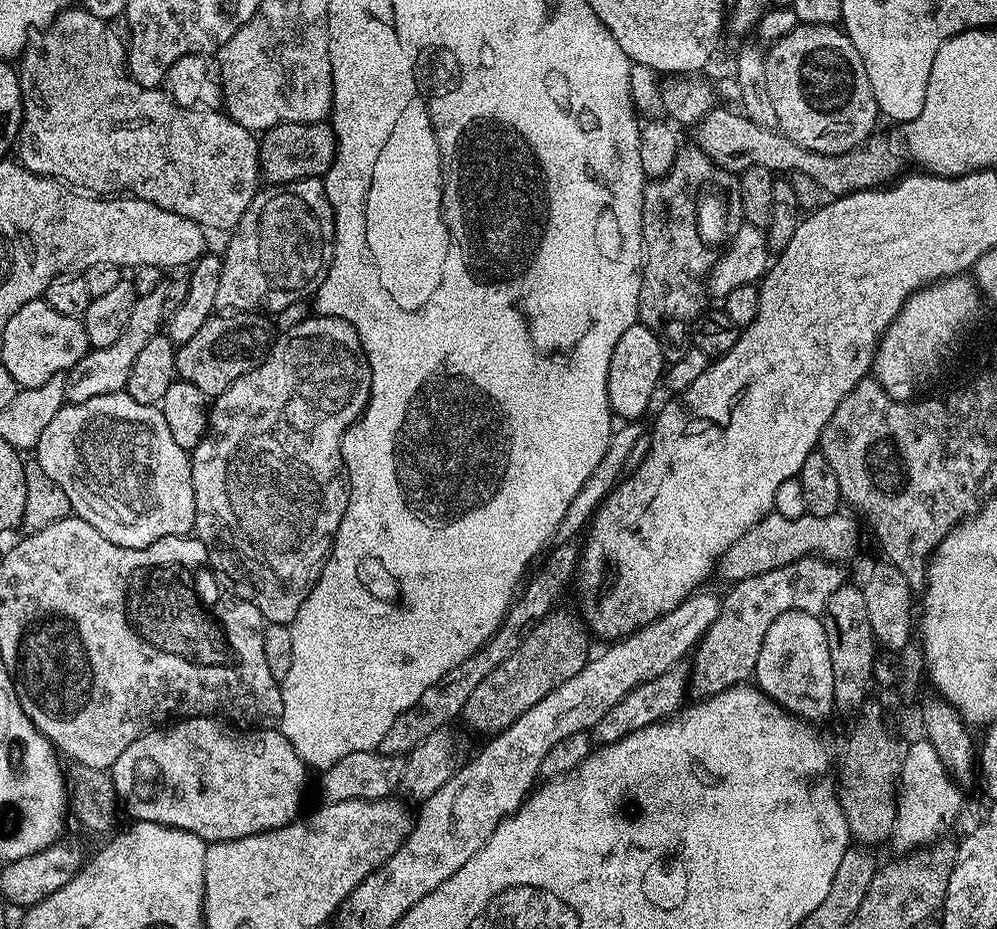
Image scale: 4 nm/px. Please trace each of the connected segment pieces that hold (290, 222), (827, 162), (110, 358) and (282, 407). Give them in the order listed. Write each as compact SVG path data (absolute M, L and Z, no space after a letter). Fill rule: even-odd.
M311 176L289 184L261 187L250 202L244 219L236 223L229 236L232 237L228 240L228 249L222 252L220 261L217 309L234 312L260 309L277 314L284 307L303 301L304 296L311 297L326 278L328 267L332 265L332 246L336 243L336 219L332 216L323 179Z
M726 107L726 108L723 108ZM731 107L711 108L694 125L696 145L709 161L720 168L739 174L750 166L766 166L774 174L801 172L806 178L814 178L816 187L829 197L849 196L851 192L860 192L863 188L878 188L895 181L901 175L905 157L887 140L876 134L868 143L852 152L842 154L818 154L798 146L792 139L779 130L764 129L755 125L750 118L739 111L731 112ZM828 192L829 193L828 193Z
M161 286L150 290L150 294L137 296L134 310L130 310L130 322L126 322L124 333L105 348L92 348L64 376L64 399L69 404L81 404L90 398L98 398L102 394L114 394L127 389L130 370L134 370L134 361L146 347L146 342L161 331L166 317L162 310L162 302L166 302L167 287Z
M312 314L306 320L298 322L290 331L283 333L273 343L271 352L265 356L264 361L254 370L242 374L238 382L234 382L222 395L211 401L208 414L208 431L200 439L200 445L191 453L192 481L196 498L196 527L197 537L211 542L213 545L221 544L228 552L237 552L244 559L248 572L256 576L261 586L268 591L268 596L273 604L259 605L265 621L273 624L288 624L296 617L296 611L304 605L304 599L310 594L310 590L320 580L320 571L328 556L332 553L332 544L336 540L336 531L346 514L348 505L348 473L344 470L342 458L342 441L348 433L351 424L356 423L364 415L364 408L372 393L372 371L368 365L368 356L364 352L362 342L350 326L341 316L322 316Z

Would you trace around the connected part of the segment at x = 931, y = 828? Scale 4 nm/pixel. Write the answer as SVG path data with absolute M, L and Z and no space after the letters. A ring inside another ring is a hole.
M921 742L905 751L896 794L896 821L890 837L890 844L897 848L897 853L908 854L931 845L928 843L932 839L955 822L964 804L964 796L951 778L950 769L944 765L942 758L938 758L932 744Z

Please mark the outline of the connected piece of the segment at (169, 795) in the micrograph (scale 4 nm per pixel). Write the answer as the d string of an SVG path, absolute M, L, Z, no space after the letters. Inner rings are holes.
M190 716L177 719L167 726L157 726L150 732L145 732L118 758L113 762L110 769L110 775L114 786L116 787L117 797L128 807L128 812L136 820L153 820L159 824L169 824L175 828L181 828L187 832L193 832L202 837L206 842L215 842L218 840L237 840L253 836L259 832L269 832L272 828L281 828L283 824L291 824L297 819L300 808L300 799L304 796L304 787L308 784L308 774L310 768L308 764L299 756L294 746L284 737L284 733L276 728L254 728L251 730L241 730L236 726L229 726L225 721L210 716Z

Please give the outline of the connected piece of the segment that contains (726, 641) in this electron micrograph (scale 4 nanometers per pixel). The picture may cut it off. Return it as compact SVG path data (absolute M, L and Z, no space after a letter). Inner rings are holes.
M750 578L737 580L729 588L732 589L728 593L723 593L718 618L714 618L714 622L694 648L696 657L690 663L690 692L696 698L713 696L735 684L745 683L755 673L758 654L766 638L766 632L762 632L762 628L758 626L758 610L750 612Z

